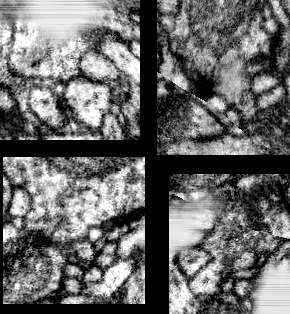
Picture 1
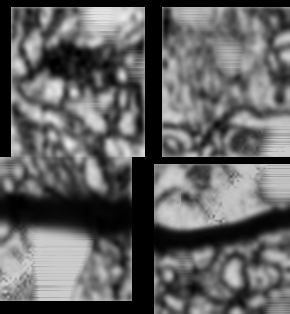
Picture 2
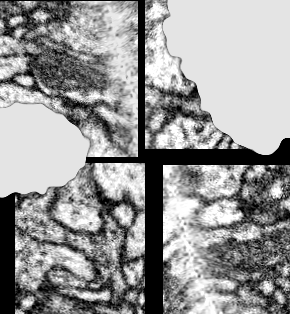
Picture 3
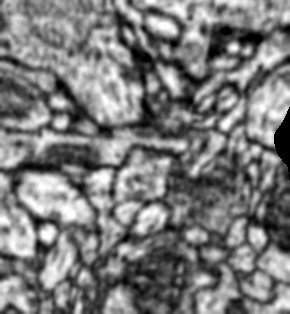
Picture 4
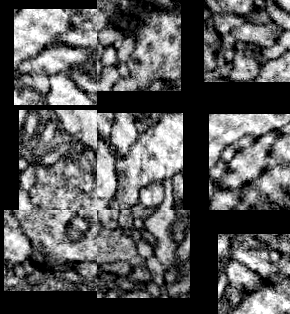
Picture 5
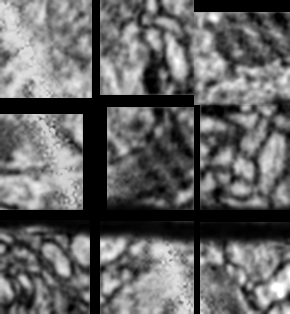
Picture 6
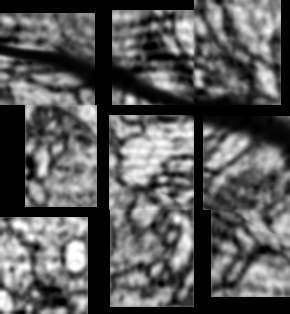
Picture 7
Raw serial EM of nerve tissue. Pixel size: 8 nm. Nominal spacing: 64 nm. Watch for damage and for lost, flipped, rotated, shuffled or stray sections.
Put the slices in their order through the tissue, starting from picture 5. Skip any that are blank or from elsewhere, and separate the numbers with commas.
5, 7, 2, 3, 4, 6, 1

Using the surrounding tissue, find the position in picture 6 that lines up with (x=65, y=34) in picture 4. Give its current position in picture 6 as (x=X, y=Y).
(x=84, y=39)

